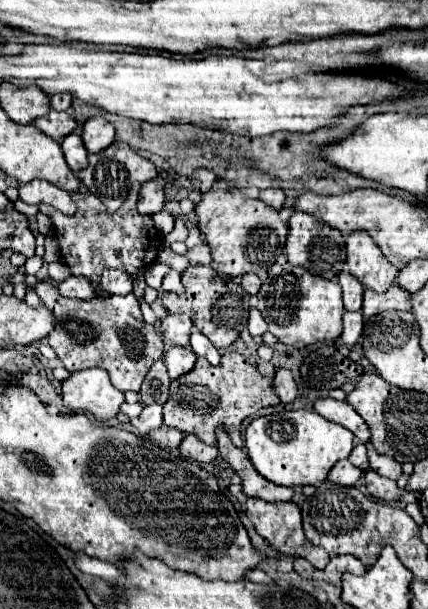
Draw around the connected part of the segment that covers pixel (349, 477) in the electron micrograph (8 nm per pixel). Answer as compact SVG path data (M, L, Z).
M342 459L342 461L338 461L338 463L330 469L328 479L330 479L332 483L336 483L336 485L352 487L352 485L358 483L360 475L362 475L362 471L360 471L358 467L354 467L348 459Z

